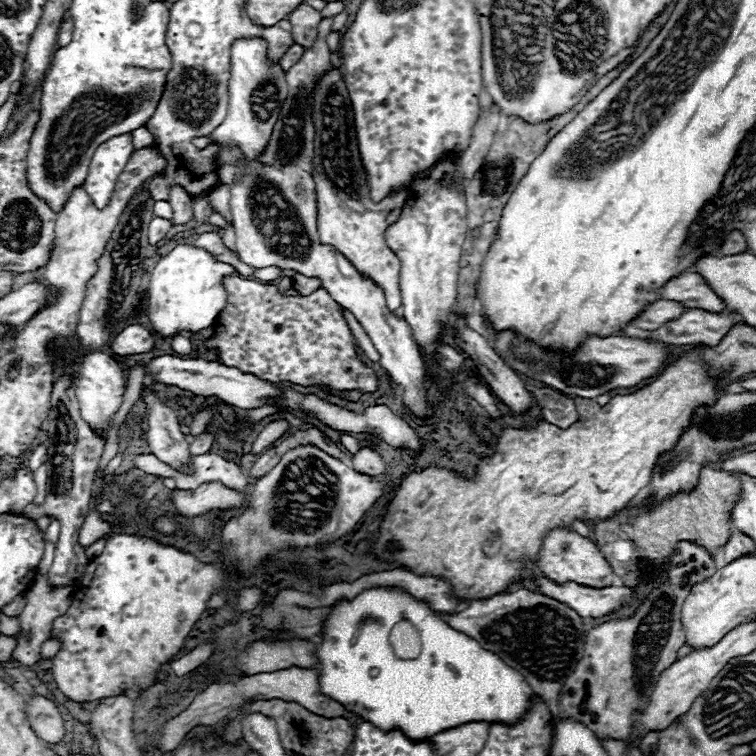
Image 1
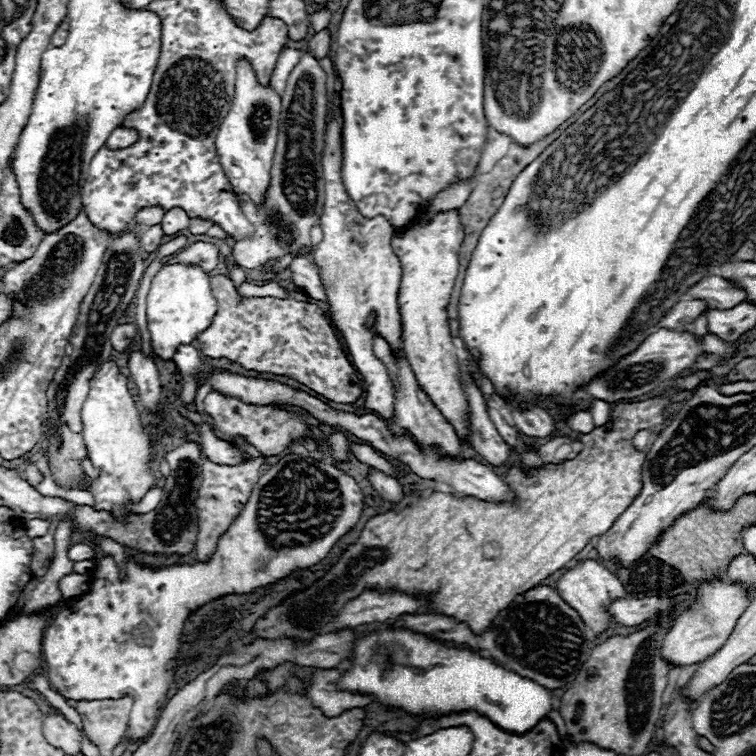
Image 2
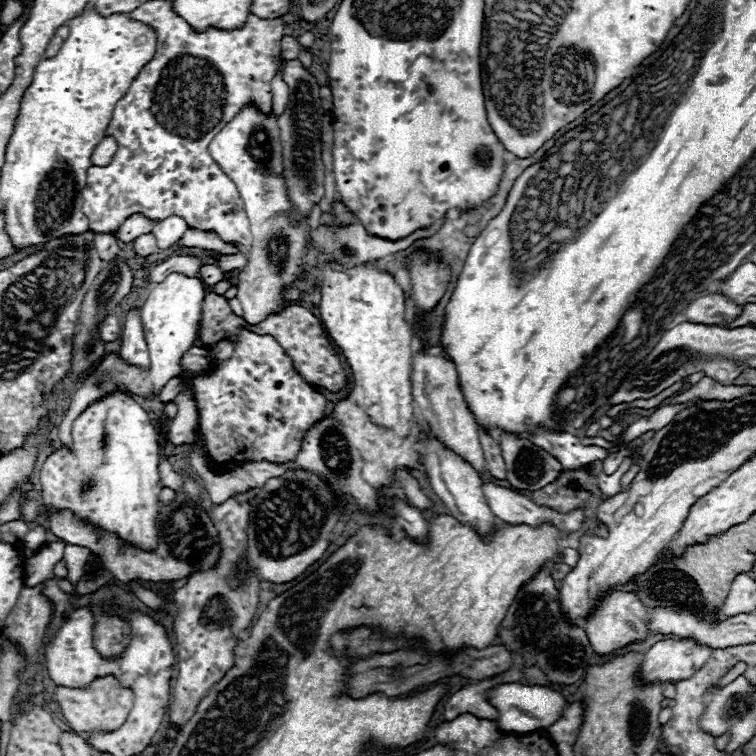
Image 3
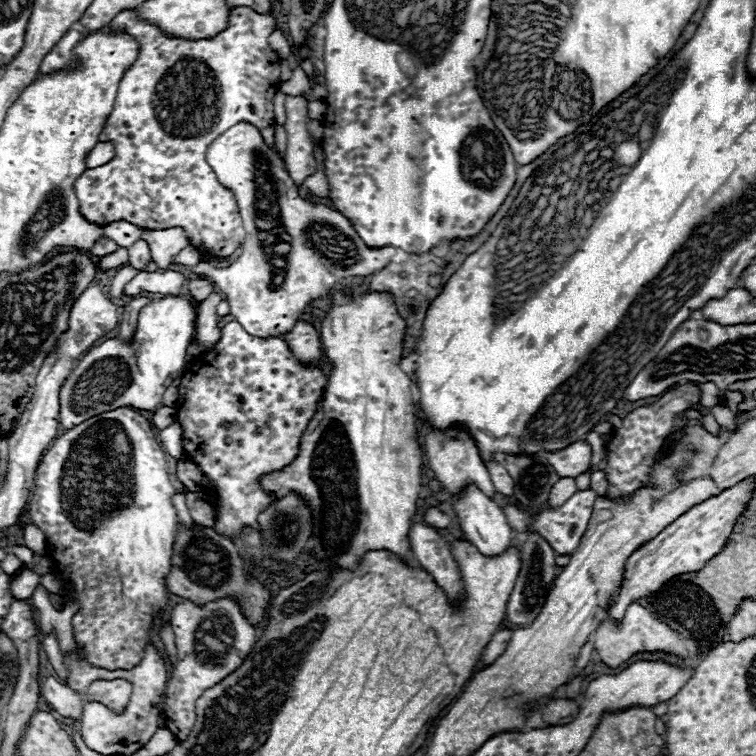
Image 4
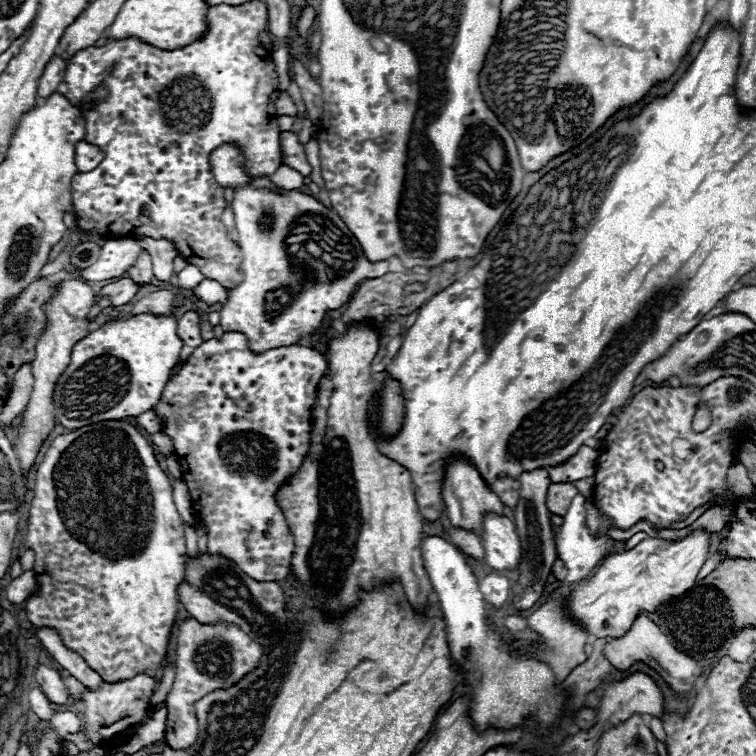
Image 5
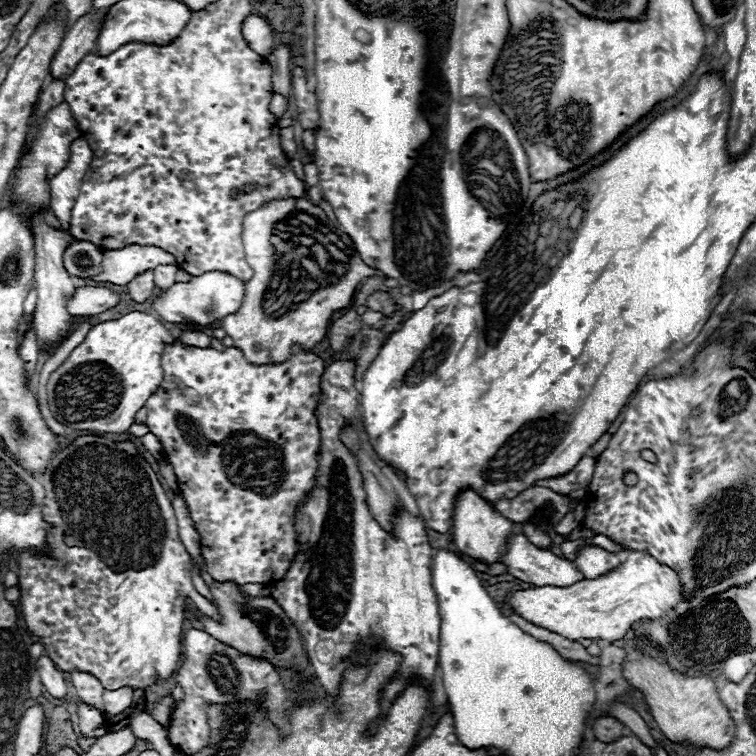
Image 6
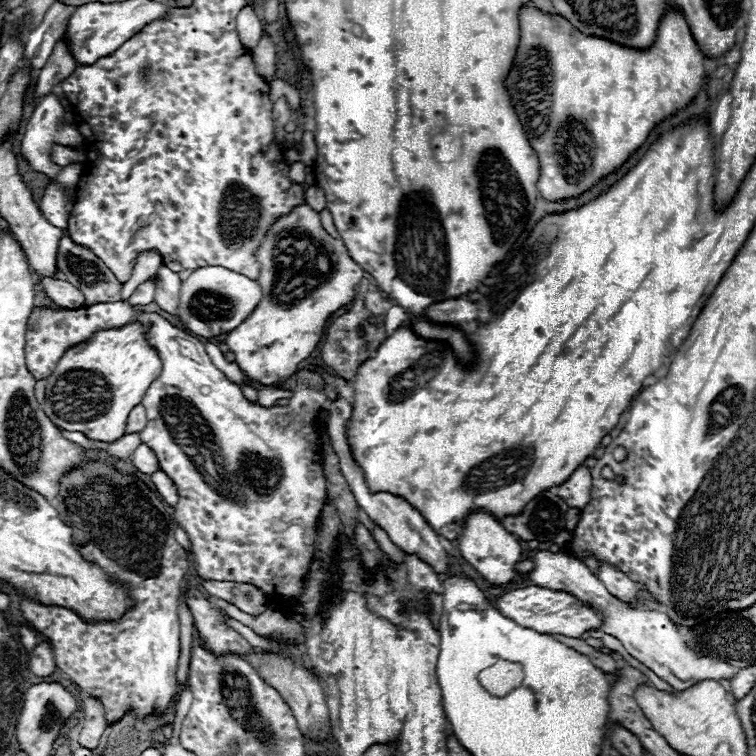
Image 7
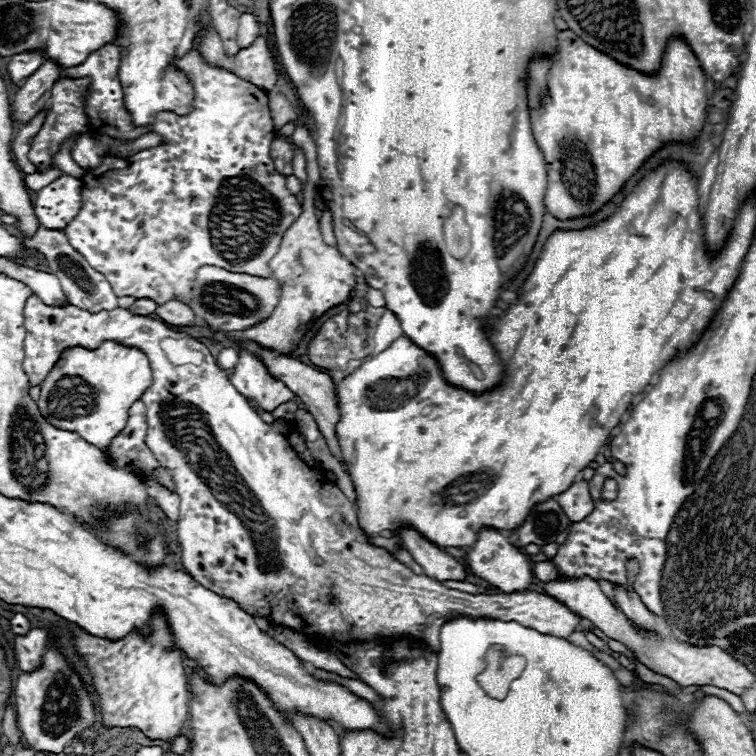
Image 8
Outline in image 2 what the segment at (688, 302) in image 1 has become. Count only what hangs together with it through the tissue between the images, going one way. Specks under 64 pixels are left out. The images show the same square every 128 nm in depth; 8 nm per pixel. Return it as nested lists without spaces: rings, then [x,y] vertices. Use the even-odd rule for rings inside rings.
[[[718,276],[702,278],[700,282],[696,282],[696,286],[690,286],[686,294],[704,300],[710,310],[728,310],[746,300],[744,290],[732,286],[730,282]]]

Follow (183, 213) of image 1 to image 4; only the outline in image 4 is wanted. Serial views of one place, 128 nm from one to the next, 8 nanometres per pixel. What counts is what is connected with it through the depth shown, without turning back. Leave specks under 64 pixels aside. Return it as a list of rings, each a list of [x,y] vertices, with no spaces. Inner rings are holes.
[[[168,228],[168,230],[146,230],[142,236],[150,244],[152,260],[158,264],[158,268],[166,270],[174,262],[174,254],[178,254],[182,248],[188,246],[188,236],[182,228]]]

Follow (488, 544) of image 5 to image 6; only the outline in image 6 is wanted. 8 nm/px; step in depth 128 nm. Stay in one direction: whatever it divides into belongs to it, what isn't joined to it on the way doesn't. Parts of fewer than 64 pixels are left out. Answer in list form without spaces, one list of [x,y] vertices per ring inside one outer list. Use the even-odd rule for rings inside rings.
[[[522,534],[510,536],[506,540],[506,548],[508,550],[502,556],[502,564],[506,564],[508,574],[534,586],[564,588],[584,578],[570,560],[562,560],[550,550],[540,550],[532,546]]]

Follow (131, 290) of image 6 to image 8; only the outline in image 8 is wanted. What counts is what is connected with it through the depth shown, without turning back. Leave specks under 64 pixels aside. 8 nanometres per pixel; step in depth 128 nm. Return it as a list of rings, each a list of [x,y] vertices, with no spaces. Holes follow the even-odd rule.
[[[138,298],[132,306],[130,306],[132,314],[142,314],[142,316],[150,316],[156,310],[156,302],[150,298]]]

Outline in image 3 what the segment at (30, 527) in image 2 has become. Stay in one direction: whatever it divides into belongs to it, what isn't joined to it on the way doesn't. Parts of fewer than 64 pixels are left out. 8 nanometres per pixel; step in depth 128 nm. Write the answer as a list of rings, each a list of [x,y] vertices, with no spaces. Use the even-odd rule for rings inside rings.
[[[40,524],[34,526],[34,528],[30,528],[26,532],[26,536],[24,536],[24,546],[26,548],[38,548],[44,542],[46,542],[46,528],[40,526]]]

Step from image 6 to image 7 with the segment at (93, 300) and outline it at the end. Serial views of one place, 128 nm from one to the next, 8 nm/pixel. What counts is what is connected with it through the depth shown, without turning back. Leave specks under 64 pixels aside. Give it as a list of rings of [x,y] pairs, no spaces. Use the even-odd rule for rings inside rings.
[[[46,278],[46,280],[42,280],[42,288],[62,308],[76,310],[76,308],[84,306],[84,294],[66,280],[50,280],[50,278]]]

